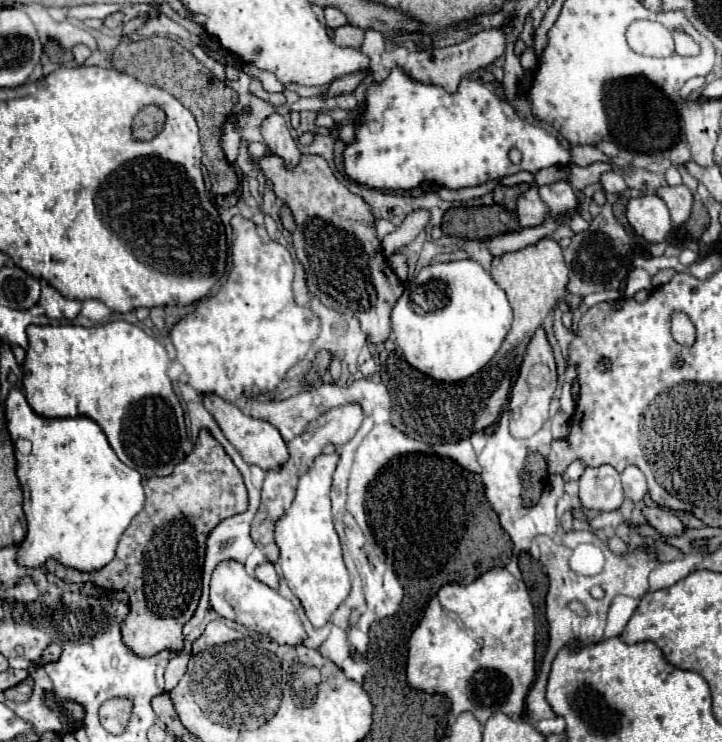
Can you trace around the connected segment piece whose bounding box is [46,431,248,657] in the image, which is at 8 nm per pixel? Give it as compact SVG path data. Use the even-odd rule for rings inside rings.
M200 431L200 437L194 445L194 451L176 465L174 473L168 477L150 477L144 485L146 491L146 509L140 511L130 527L124 531L116 557L104 565L100 571L84 573L72 567L66 567L54 559L46 561L46 569L70 583L86 583L92 581L104 589L122 589L130 595L130 613L122 623L122 637L124 643L140 657L150 657L162 649L180 651L184 645L182 627L194 615L200 593L202 593L202 565L204 565L204 551L206 551L206 537L208 533L226 517L246 511L248 507L248 493L244 487L244 479L232 459L226 455L222 445L208 433Z

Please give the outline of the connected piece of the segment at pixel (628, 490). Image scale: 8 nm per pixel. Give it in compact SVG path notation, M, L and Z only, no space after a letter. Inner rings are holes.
M630 465L622 471L622 485L624 485L624 495L632 501L640 501L648 491L644 473L634 465Z

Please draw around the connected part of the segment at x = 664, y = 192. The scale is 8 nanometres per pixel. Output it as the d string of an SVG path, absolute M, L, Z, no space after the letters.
M666 185L666 187L660 187L656 191L656 195L666 201L668 209L670 209L670 215L672 215L672 221L676 225L682 225L688 219L694 199L692 199L692 193L686 185L678 185L678 187Z

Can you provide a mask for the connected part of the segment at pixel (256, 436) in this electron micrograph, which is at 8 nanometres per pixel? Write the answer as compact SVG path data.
M202 393L202 401L204 401L204 407L210 411L210 415L216 419L216 423L222 429L222 433L226 435L226 439L236 447L236 451L242 455L242 459L246 463L258 465L264 471L268 471L268 469L276 469L276 467L280 467L282 463L288 461L286 443L284 443L284 439L282 439L282 435L278 433L276 427L272 427L266 421L252 419L252 417L244 415L234 403L224 401L216 393Z

